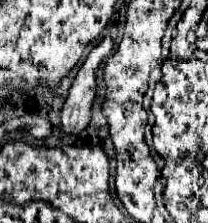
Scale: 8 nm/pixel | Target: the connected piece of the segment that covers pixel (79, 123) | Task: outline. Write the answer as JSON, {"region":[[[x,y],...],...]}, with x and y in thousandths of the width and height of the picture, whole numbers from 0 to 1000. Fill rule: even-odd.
{"region":[[[500,161],[471,188],[471,206],[452,206],[433,224],[394,305],[375,314],[375,341],[356,350],[356,377],[337,386],[327,439],[298,475],[298,583],[317,601],[375,601],[385,583],[404,583],[423,565],[433,475],[462,430],[452,323],[462,323],[471,287],[538,233],[538,206],[548,206],[538,161]]]}

